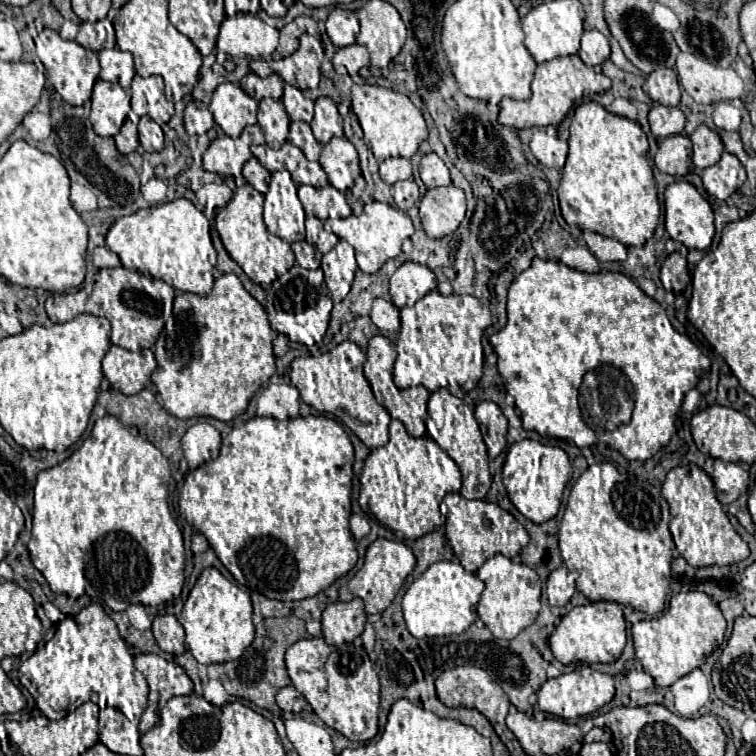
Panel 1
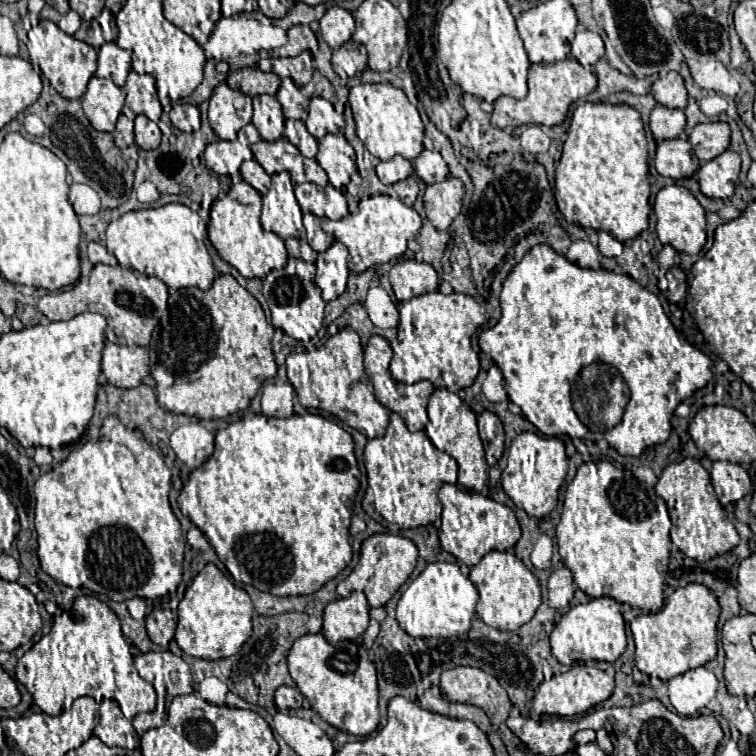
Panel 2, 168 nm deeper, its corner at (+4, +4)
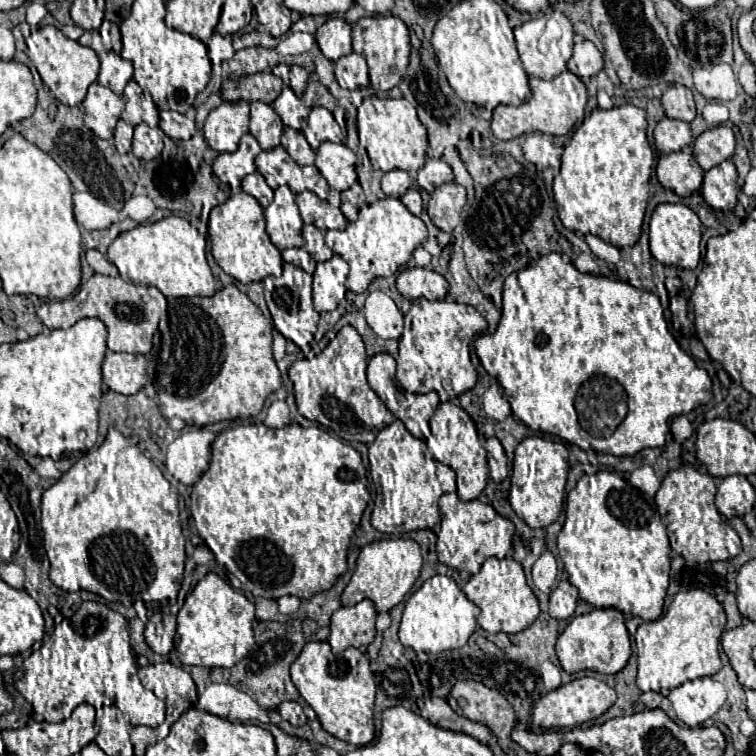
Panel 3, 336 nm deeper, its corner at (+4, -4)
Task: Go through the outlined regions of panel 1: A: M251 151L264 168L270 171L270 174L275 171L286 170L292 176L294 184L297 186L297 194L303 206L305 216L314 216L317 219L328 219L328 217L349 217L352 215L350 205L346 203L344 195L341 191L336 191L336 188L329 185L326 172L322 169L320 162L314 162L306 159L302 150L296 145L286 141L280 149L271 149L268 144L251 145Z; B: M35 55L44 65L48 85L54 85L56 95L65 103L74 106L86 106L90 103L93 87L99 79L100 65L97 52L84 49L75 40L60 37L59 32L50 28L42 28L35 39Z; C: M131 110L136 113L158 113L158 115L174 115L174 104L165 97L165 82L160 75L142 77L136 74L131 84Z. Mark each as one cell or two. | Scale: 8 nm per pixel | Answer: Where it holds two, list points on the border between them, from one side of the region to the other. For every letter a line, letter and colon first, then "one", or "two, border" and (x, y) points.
A: two, border (328, 184), (321, 187), (311, 184), (300, 184), (297, 186)
B: one
C: one

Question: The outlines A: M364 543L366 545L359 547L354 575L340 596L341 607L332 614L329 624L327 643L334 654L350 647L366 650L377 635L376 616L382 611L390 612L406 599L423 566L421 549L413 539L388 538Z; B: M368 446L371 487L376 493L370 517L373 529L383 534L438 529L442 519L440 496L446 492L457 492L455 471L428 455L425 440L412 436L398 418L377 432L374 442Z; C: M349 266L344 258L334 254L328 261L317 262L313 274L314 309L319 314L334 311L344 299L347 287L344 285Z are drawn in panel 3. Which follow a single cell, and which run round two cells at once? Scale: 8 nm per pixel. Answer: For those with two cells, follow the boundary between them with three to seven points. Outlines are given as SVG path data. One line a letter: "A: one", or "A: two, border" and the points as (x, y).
A: two, border (341, 606), (351, 605), (363, 598), (367, 598), (378, 613)
B: one
C: one

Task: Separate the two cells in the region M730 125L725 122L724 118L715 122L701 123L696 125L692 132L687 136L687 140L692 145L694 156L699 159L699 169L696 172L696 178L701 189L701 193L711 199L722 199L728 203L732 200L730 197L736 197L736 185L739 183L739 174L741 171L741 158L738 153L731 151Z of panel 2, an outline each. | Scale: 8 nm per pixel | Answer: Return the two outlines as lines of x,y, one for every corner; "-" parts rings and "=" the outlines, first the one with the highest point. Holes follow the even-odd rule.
722,118
715,122
696,125
686,138
692,145
694,156
700,163
706,163
729,148
730,131
730,125
=
730,148
715,159
701,162
696,172
701,193
725,203
732,201
728,199
737,195
735,187
739,183
740,171
741,158

